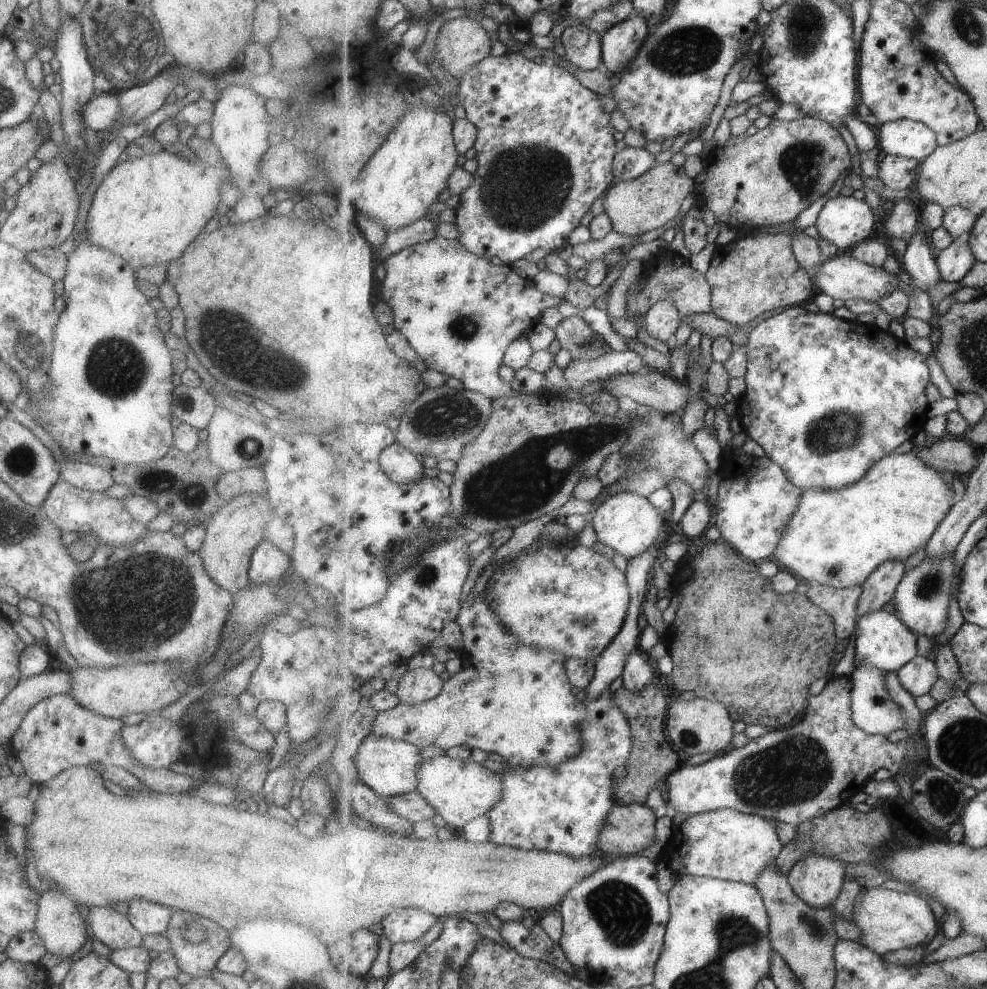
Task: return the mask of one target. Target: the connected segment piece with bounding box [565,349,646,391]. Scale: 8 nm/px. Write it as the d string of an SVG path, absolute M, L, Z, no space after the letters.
M630 349L621 352L612 350L599 359L576 361L565 371L569 384L580 391L590 382L602 382L616 375L638 373L644 366L646 362L638 352Z

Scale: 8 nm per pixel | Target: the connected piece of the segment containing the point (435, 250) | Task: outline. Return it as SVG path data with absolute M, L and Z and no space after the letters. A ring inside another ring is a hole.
M440 236L411 247L406 247L404 250L393 254L385 260L382 268L383 276L380 282L380 299L388 301L394 307L396 320L393 329L401 330L408 337L408 340L410 340L412 346L419 352L419 356L426 362L428 368L440 371L448 377L454 376L462 380L466 388L485 394L493 400L517 394L514 388L512 388L512 384L505 382L502 380L502 376L500 376L500 367L504 368L504 359L508 347L516 339L524 336L522 335L524 330L534 328L542 320L544 312L548 311L549 308L559 307L564 300L563 298L542 292L533 284L532 280L525 279L513 265L506 262L501 265L494 264L488 257L478 256L469 248L466 248L466 245L462 241Z

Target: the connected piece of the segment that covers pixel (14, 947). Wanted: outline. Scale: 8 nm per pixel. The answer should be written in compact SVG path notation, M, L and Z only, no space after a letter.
M34 931L20 932L14 936L6 948L6 956L20 964L39 963L40 959L47 953L42 938Z

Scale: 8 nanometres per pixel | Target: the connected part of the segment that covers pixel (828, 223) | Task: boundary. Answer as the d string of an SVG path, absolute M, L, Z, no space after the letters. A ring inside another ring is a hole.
M839 195L825 204L815 226L840 252L851 252L875 235L879 224L876 211L866 200Z

